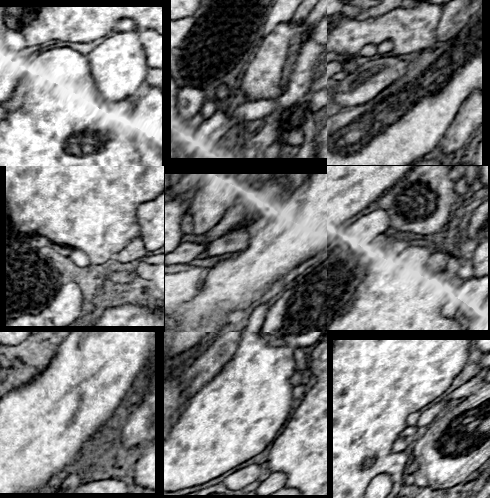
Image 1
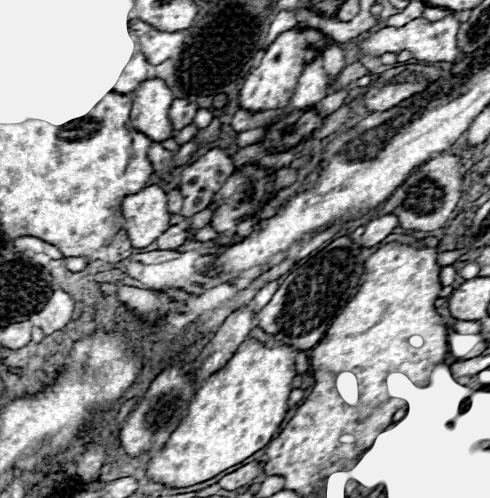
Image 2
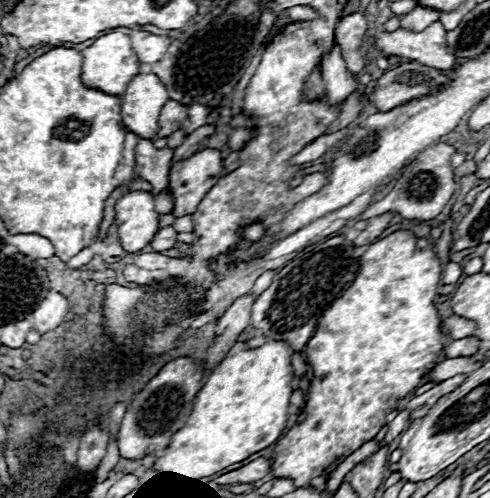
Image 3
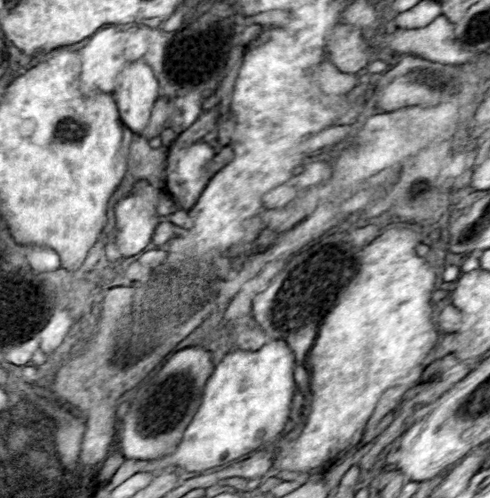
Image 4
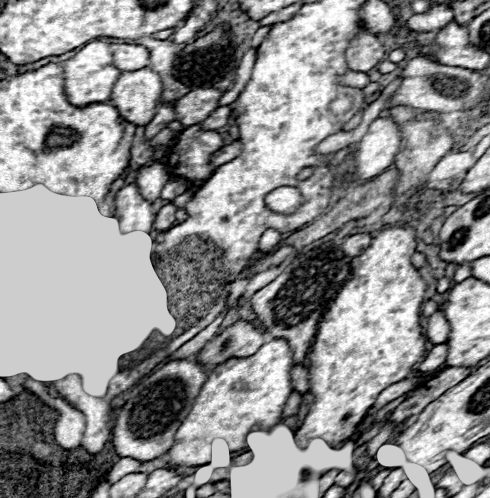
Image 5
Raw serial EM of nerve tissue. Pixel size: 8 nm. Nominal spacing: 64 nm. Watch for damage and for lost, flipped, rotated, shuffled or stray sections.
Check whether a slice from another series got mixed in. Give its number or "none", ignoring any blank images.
none

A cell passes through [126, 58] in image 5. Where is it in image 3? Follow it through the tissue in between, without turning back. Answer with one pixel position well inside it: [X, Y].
[150, 49]

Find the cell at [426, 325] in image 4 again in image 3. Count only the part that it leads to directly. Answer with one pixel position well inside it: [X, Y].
[378, 345]

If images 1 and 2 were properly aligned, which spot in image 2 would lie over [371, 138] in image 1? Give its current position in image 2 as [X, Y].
[390, 144]

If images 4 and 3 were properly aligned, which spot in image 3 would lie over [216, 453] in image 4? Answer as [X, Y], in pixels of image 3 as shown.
[209, 457]

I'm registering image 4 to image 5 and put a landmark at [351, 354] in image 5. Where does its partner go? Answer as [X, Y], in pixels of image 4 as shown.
[352, 354]

